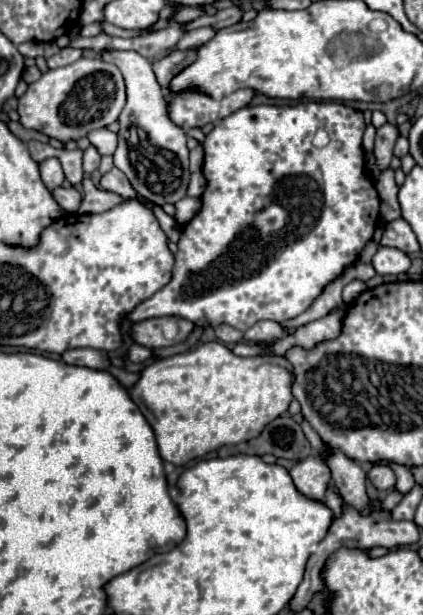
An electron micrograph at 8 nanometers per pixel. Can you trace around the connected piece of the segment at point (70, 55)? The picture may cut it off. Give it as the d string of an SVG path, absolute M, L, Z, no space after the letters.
M66 47L66 49L60 49L60 53L52 55L48 59L48 67L50 69L56 69L56 67L64 67L64 65L70 65L74 61L78 61L82 57L82 49L76 49L76 47Z

